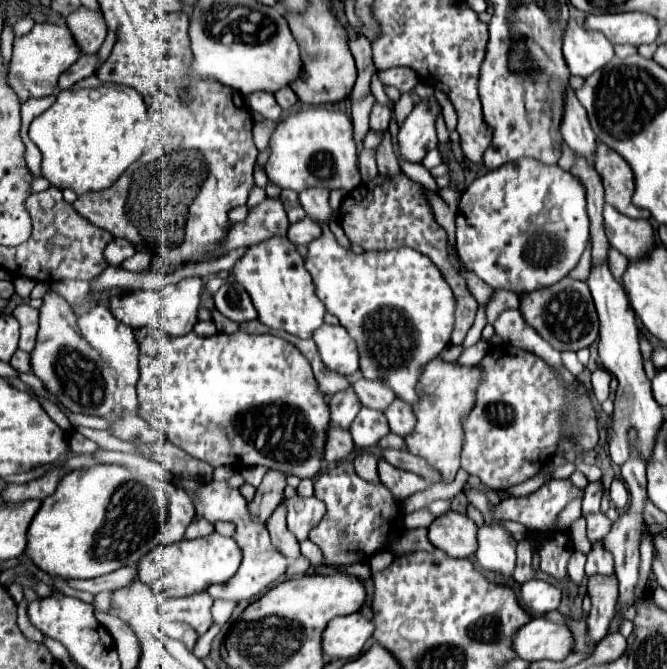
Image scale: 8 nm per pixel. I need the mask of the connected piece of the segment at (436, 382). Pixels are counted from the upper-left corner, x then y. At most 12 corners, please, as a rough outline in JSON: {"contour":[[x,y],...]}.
{"contour":[[433,359],[403,439],[453,483],[481,373]]}

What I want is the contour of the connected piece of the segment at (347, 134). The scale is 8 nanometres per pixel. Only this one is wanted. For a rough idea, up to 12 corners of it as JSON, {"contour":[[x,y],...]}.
{"contour":[[295,109],[269,137],[269,181],[359,187],[349,115]]}

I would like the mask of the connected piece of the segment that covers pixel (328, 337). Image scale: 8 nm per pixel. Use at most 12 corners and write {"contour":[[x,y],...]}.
{"contour":[[341,325],[315,331],[327,369],[359,371],[357,345]]}

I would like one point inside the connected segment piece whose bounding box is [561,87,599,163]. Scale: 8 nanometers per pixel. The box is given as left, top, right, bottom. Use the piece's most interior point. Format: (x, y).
(575, 128)

